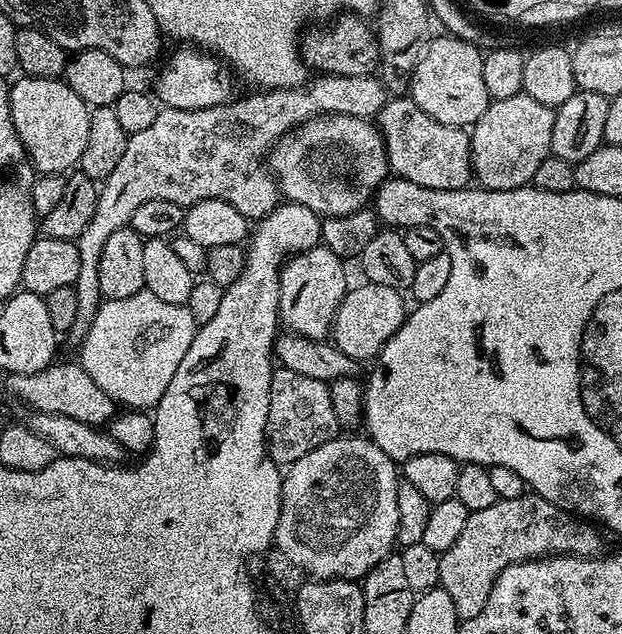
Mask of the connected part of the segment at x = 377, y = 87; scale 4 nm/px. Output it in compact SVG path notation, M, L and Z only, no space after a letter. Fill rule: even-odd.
M318 74L299 88L254 90L249 94L251 96L242 96L239 100L234 98L224 104L213 104L207 108L194 110L162 106L159 107L156 122L152 122L152 126L129 133L124 154L116 170L112 170L112 174L108 174L108 178L101 181L96 214L92 214L92 222L84 226L84 234L80 234L76 241L80 250L80 274L73 287L76 290L76 314L72 325L75 337L85 336L98 305L104 299L100 290L100 250L104 248L104 242L108 242L109 235L116 234L116 230L129 225L132 214L143 202L164 198L168 202L189 206L204 198L220 198L224 202L232 202L232 206L236 206L236 210L240 210L240 214L244 214L247 221L257 222L280 202L278 184L264 163L264 157L284 133L309 120L311 116L348 114L374 118L388 99L385 86L374 74L368 76Z

